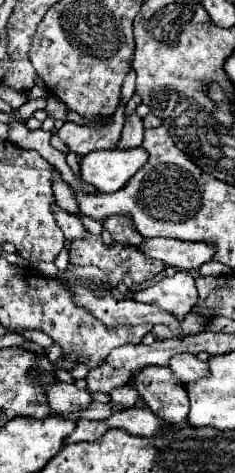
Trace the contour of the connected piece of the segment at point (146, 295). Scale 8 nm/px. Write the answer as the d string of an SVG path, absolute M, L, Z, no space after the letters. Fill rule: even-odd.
M178 271L174 277L164 277L154 287L134 293L134 299L140 303L156 305L178 319L184 319L192 307L198 303L198 291L194 285L194 277Z

